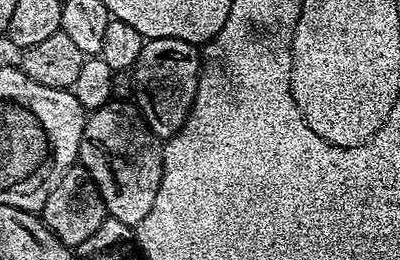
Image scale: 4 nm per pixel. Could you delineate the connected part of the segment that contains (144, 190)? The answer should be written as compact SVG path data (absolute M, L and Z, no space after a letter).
M112 99L108 104L91 111L87 115L84 134L80 138L78 160L81 167L86 168L90 177L96 182L100 198L104 198L107 216L131 226L144 222L148 210L152 210L152 202L156 202L156 190L160 190L162 144L143 118L137 103Z

